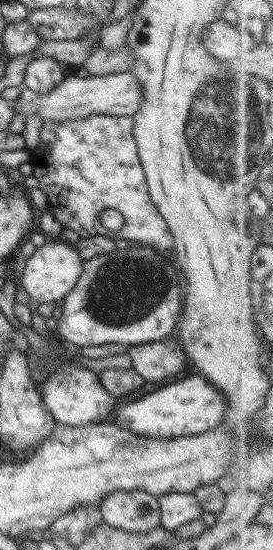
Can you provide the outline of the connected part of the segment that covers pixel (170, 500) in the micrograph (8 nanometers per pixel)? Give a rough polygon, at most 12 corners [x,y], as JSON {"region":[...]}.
{"region":[[193,493],[157,497],[160,526],[178,526],[200,518]]}

